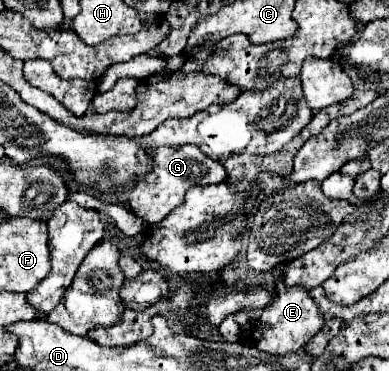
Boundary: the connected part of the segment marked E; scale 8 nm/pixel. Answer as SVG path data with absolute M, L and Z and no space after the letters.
M282 285L282 287L276 287L276 295L278 297L264 309L256 325L256 331L252 333L252 339L254 339L254 347L258 347L264 353L286 355L286 353L298 351L306 343L306 339L318 333L318 329L322 327L322 313L314 303L312 295L302 287L286 289Z

